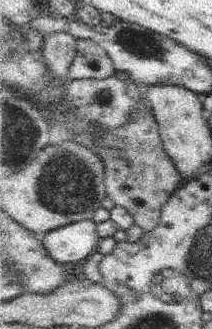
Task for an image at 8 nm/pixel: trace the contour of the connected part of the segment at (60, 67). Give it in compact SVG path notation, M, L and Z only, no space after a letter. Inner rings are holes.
M58 31L46 38L45 55L57 78L70 80L70 71L78 54L79 40L72 33Z

